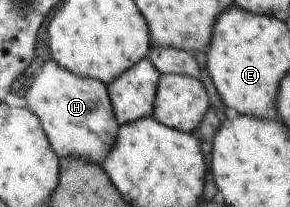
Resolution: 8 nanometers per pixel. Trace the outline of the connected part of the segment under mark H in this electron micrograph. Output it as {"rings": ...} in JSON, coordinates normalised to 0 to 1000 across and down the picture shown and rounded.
{"rings":[[[176,285],[141,319],[83,473],[93,531],[131,560],[193,749],[210,768],[283,763],[297,783],[352,797],[372,725],[393,705],[386,686],[400,676],[410,609],[352,396],[248,357]]]}

